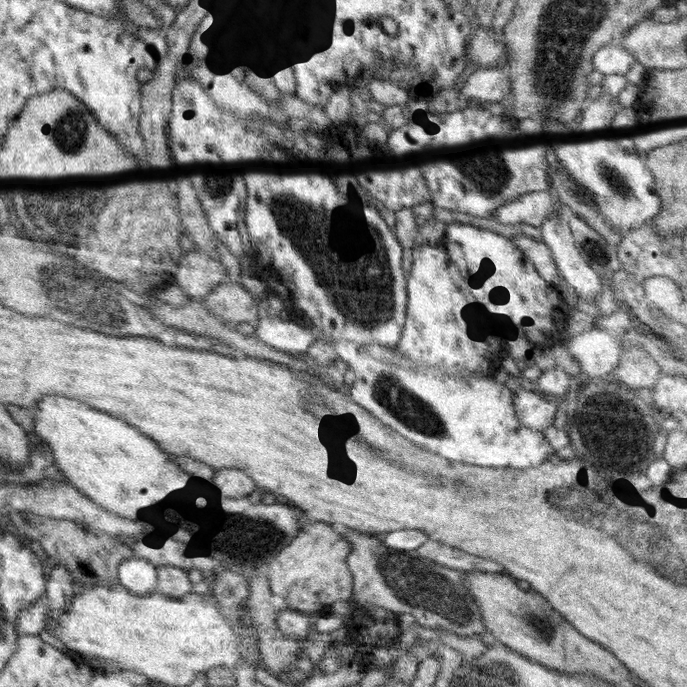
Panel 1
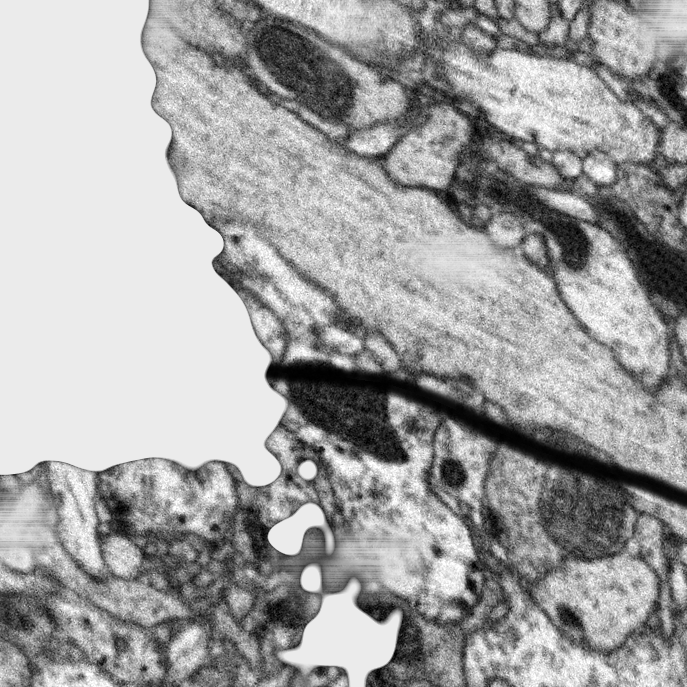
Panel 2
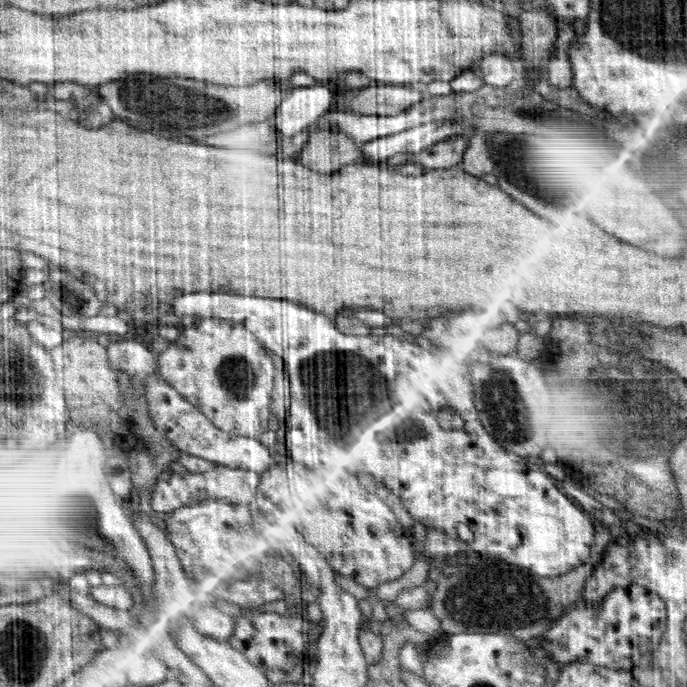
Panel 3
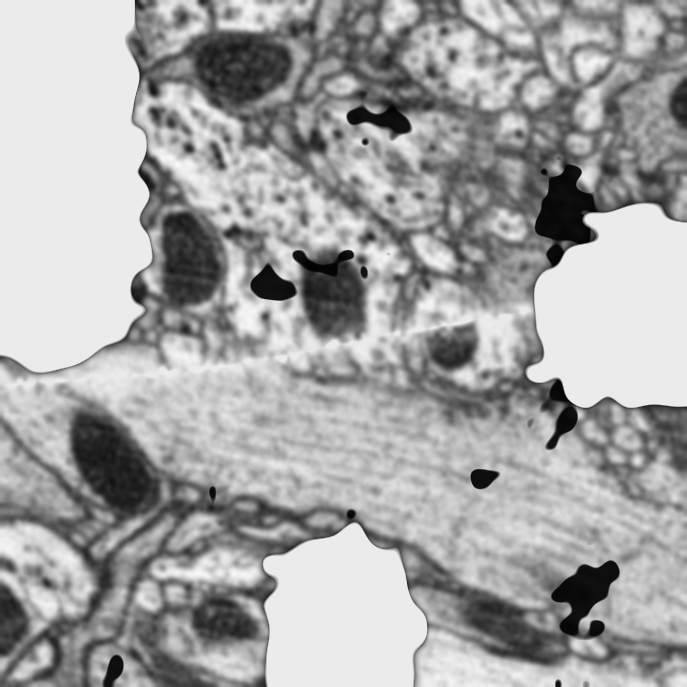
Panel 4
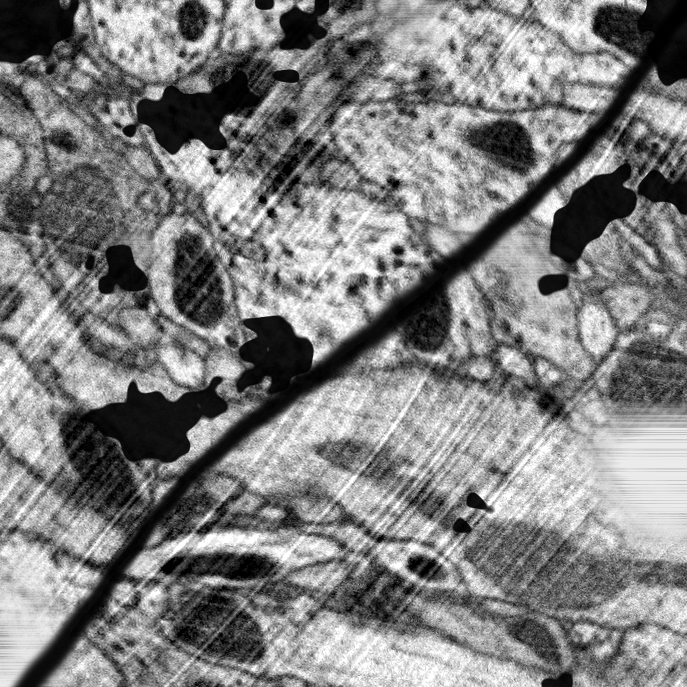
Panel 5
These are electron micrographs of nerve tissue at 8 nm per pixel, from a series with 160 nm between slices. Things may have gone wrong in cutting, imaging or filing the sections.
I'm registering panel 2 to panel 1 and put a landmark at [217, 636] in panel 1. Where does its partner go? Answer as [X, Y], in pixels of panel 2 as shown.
[535, 98]

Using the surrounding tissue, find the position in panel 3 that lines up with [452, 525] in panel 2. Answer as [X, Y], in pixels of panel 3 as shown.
[526, 486]

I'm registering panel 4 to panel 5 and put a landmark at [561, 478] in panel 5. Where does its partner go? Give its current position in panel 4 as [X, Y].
[571, 485]

